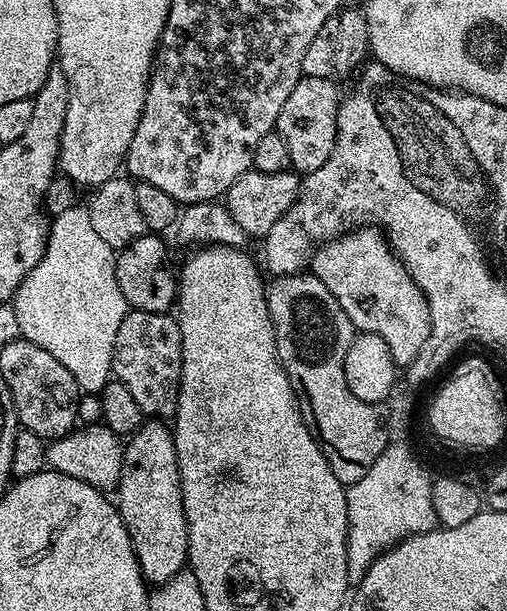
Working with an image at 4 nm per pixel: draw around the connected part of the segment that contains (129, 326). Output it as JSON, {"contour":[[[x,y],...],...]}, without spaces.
{"contour":[[[131,309],[121,319],[121,327],[117,331],[117,343],[113,351],[114,380],[125,383],[129,387],[133,399],[137,399],[137,407],[141,407],[144,415],[151,419],[174,418],[179,406],[179,384],[181,383],[181,367],[183,356],[181,355],[181,327],[178,320],[170,312],[154,313],[153,311],[141,311]]]}

